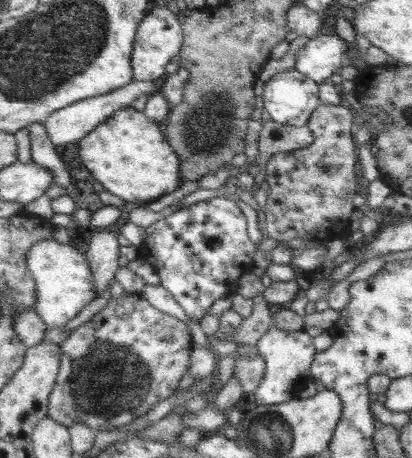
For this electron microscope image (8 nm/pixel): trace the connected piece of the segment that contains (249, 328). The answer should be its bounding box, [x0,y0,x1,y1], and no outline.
[225,293,273,345]

